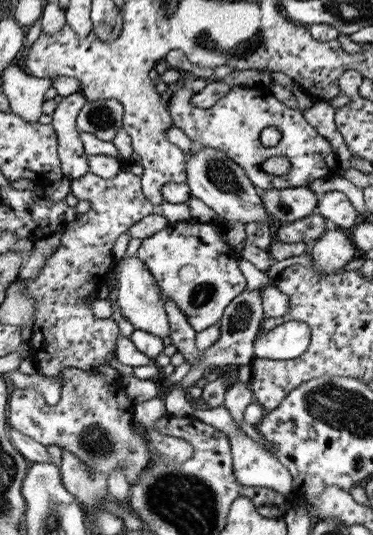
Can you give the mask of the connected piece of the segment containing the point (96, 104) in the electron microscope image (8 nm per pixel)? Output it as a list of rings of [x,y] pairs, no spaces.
[[[93,100],[77,114],[75,128],[93,134],[97,140],[111,142],[122,123],[122,107],[115,100]]]

